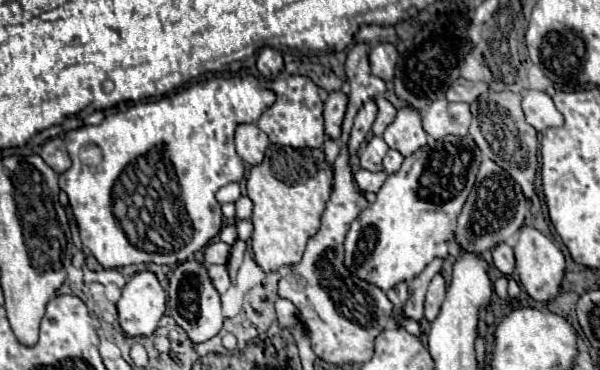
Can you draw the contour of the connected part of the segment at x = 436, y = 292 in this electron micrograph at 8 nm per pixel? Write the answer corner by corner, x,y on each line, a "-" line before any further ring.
436,273
434,279
430,281
430,287
428,287
428,293
426,293
426,315
424,317
428,321
436,319
444,297
446,297
446,281
440,273

